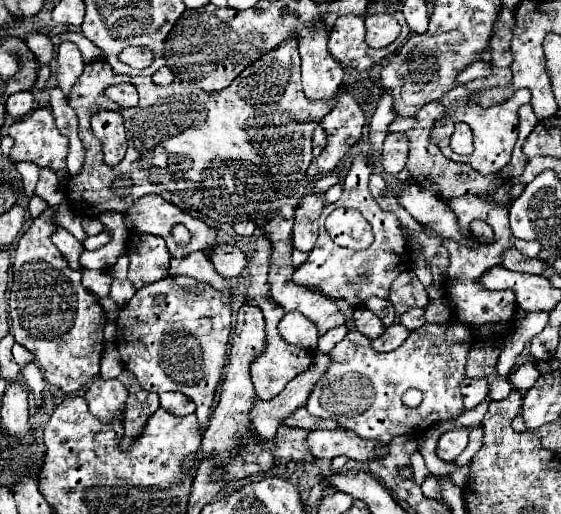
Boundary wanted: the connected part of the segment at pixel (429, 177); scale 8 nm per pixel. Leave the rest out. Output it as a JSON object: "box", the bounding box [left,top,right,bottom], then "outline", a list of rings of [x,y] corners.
{"box":[405,101,505,201],"outline":[[[433,101],[429,105],[425,105],[417,115],[417,123],[413,129],[409,129],[405,135],[409,139],[409,161],[407,161],[407,169],[413,171],[415,181],[425,187],[431,189],[435,195],[439,195],[441,199],[449,201],[461,195],[479,195],[479,193],[493,193],[495,189],[499,189],[505,181],[499,175],[479,175],[477,171],[473,171],[469,165],[461,165],[461,163],[453,163],[451,159],[447,159],[445,155],[441,155],[441,151],[437,151],[437,147],[433,147],[429,143],[429,131],[431,125],[441,119],[445,113],[443,105]]]}

